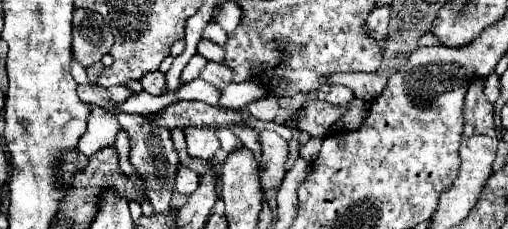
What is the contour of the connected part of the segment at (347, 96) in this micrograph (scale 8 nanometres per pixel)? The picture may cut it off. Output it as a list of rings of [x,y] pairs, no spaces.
[[[332,85],[330,91],[326,93],[326,101],[334,107],[346,107],[352,99],[354,99],[352,89],[348,89],[344,85]]]

